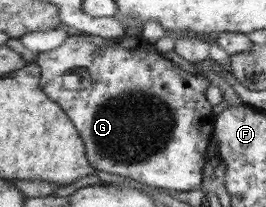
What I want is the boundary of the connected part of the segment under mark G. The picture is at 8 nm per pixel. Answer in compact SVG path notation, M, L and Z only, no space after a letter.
M90 34L71 35L62 46L38 54L34 62L42 71L40 84L75 123L96 170L134 179L151 187L192 191L200 189L206 169L206 153L215 136L214 105L206 99L210 79L190 69L172 54L158 51L141 36L121 36L104 46L90 43Z

